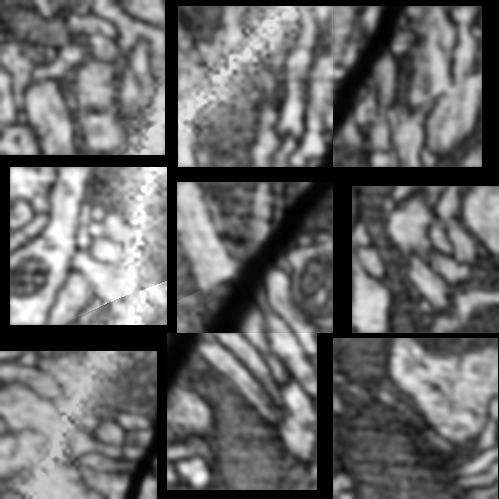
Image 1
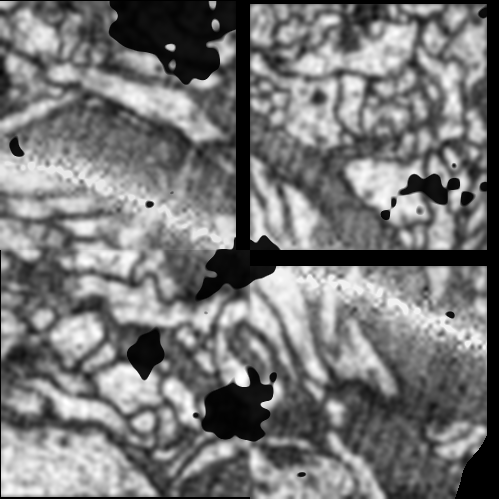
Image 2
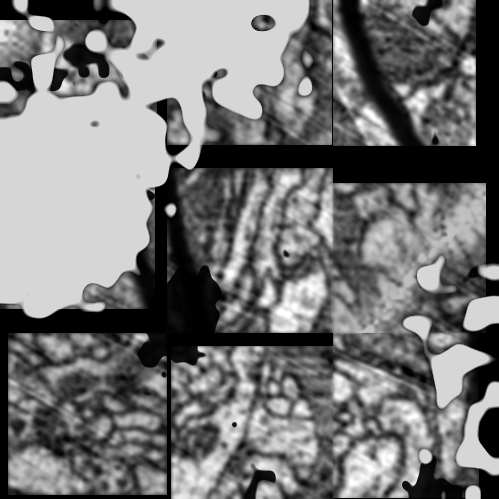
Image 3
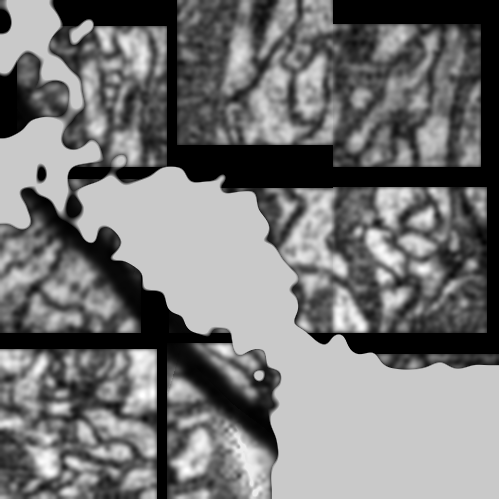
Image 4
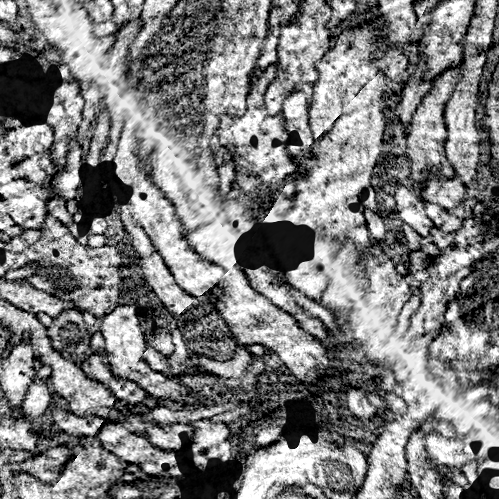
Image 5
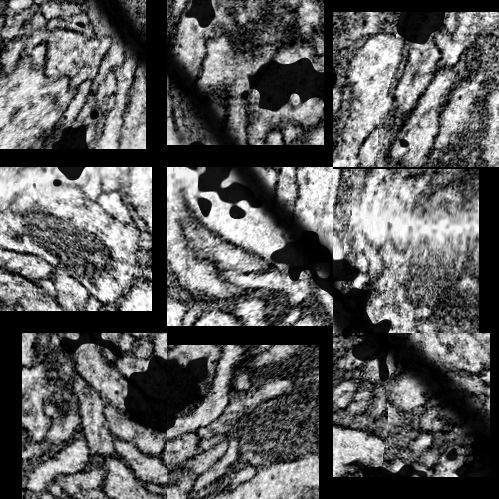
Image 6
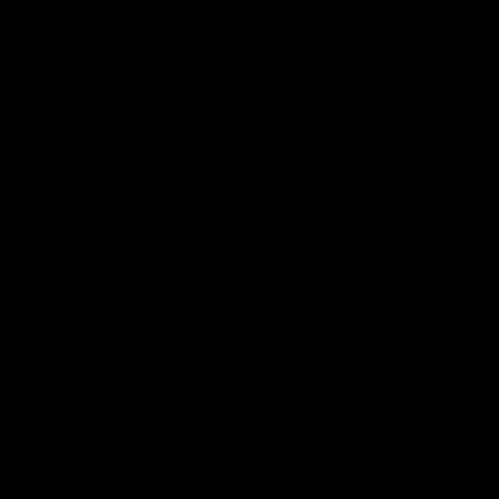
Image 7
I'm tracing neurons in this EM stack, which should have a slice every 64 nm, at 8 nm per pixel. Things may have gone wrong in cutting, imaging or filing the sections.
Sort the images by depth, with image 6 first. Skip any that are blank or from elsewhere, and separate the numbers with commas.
6, 5, 4, 2, 3, 1

